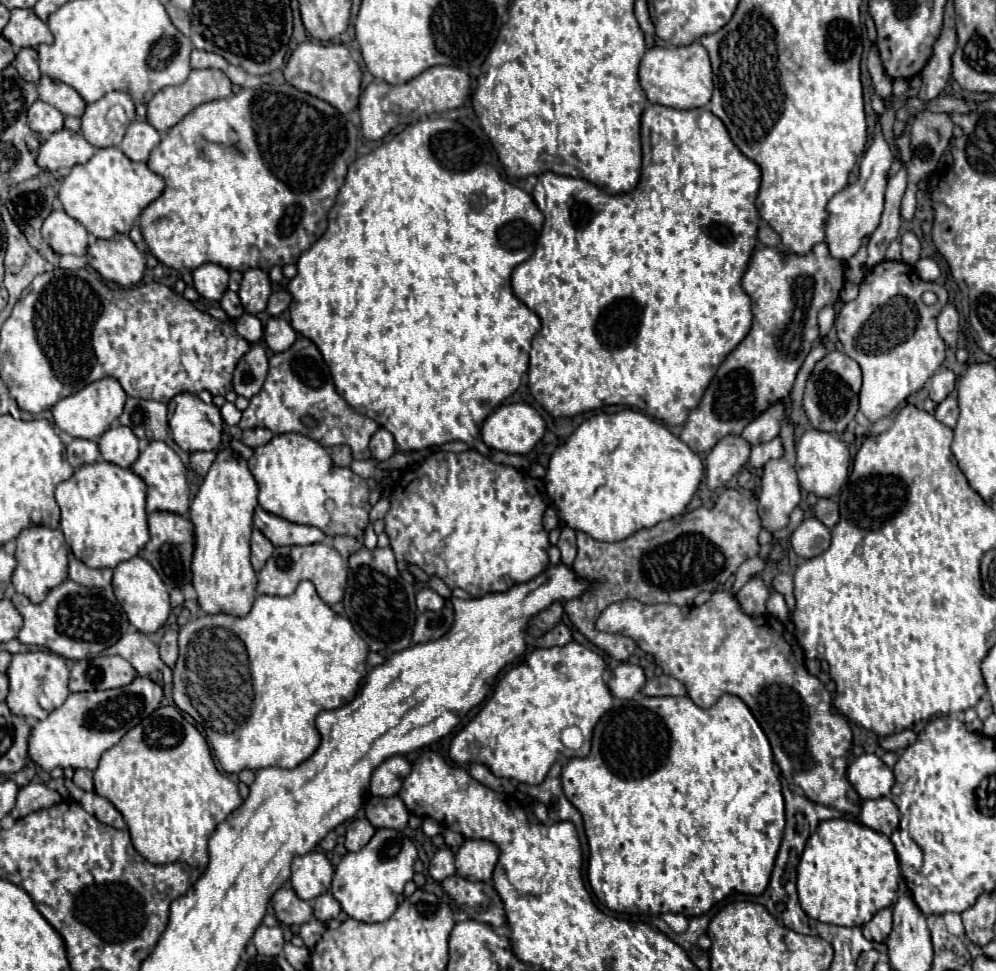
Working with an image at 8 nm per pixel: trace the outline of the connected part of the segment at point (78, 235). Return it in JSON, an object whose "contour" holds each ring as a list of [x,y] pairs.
{"contour":[[[52,211],[42,225],[42,237],[56,255],[86,255],[88,231],[64,211]]]}

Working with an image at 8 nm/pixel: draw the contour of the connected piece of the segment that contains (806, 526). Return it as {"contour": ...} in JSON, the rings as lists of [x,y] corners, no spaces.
{"contour":[[[816,517],[804,519],[790,537],[794,553],[802,559],[812,559],[830,547],[830,529]]]}

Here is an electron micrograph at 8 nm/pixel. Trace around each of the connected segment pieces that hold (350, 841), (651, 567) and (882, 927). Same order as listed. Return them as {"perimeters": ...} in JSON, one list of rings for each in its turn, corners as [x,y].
{"perimeters":[[[[352,819],[346,827],[346,841],[344,847],[348,851],[360,851],[376,833],[376,829],[370,825],[368,819]]],[[[724,489],[712,509],[698,507],[684,513],[682,519],[670,519],[652,529],[642,529],[618,543],[602,543],[582,531],[576,531],[578,557],[572,569],[578,579],[590,581],[590,587],[580,597],[564,601],[564,611],[572,625],[590,643],[618,661],[628,661],[636,649],[634,641],[598,631],[594,625],[598,615],[610,603],[626,597],[642,603],[674,603],[690,607],[698,593],[722,589],[744,559],[760,551],[760,529],[762,523],[756,503],[738,489]]],[[[892,907],[878,911],[870,923],[862,925],[864,937],[876,943],[884,943],[892,931]]]]}

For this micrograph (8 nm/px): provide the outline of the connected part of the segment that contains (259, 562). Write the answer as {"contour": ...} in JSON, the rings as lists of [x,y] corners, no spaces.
{"contour":[[[252,531],[252,567],[254,571],[260,571],[266,563],[266,559],[272,555],[274,545],[262,535],[262,531]]]}

